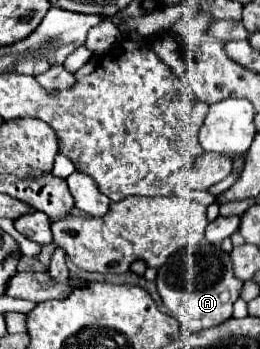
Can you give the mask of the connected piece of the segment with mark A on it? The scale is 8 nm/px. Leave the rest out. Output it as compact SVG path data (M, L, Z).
M203 241L195 249L173 253L165 265L157 269L157 293L167 311L179 321L181 329L197 333L207 327L221 325L233 315L233 303L239 299L243 281L235 277L229 253L219 245Z

